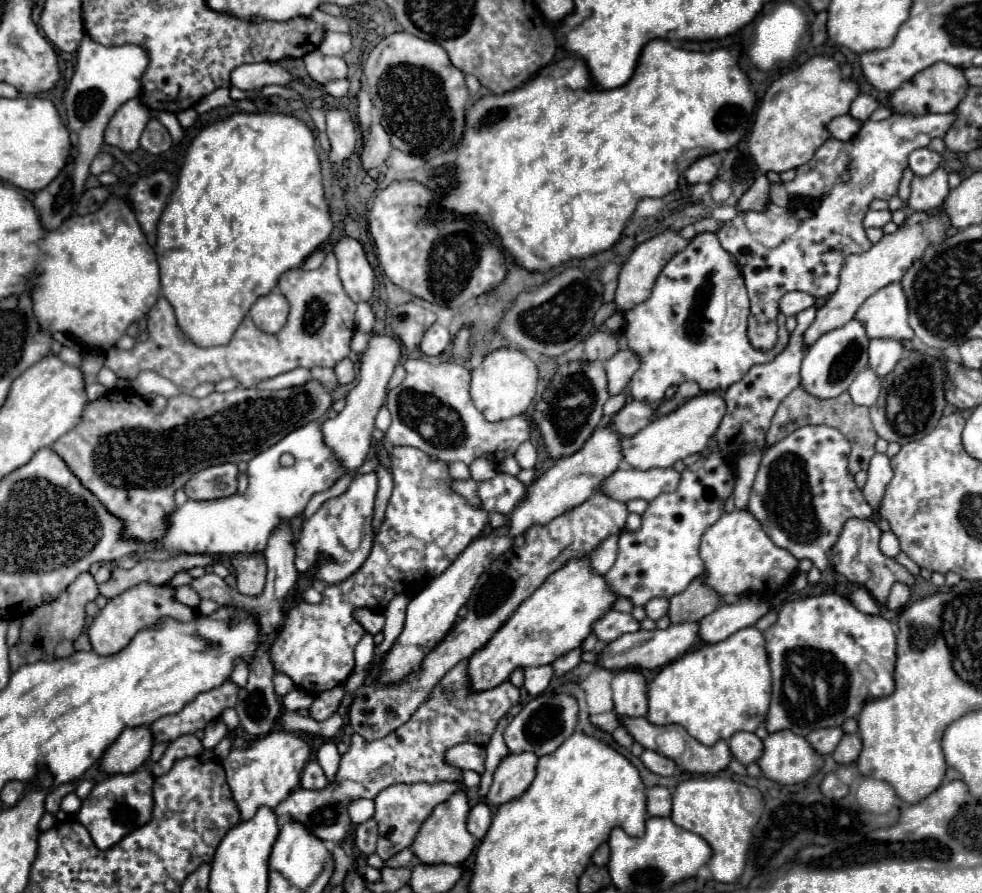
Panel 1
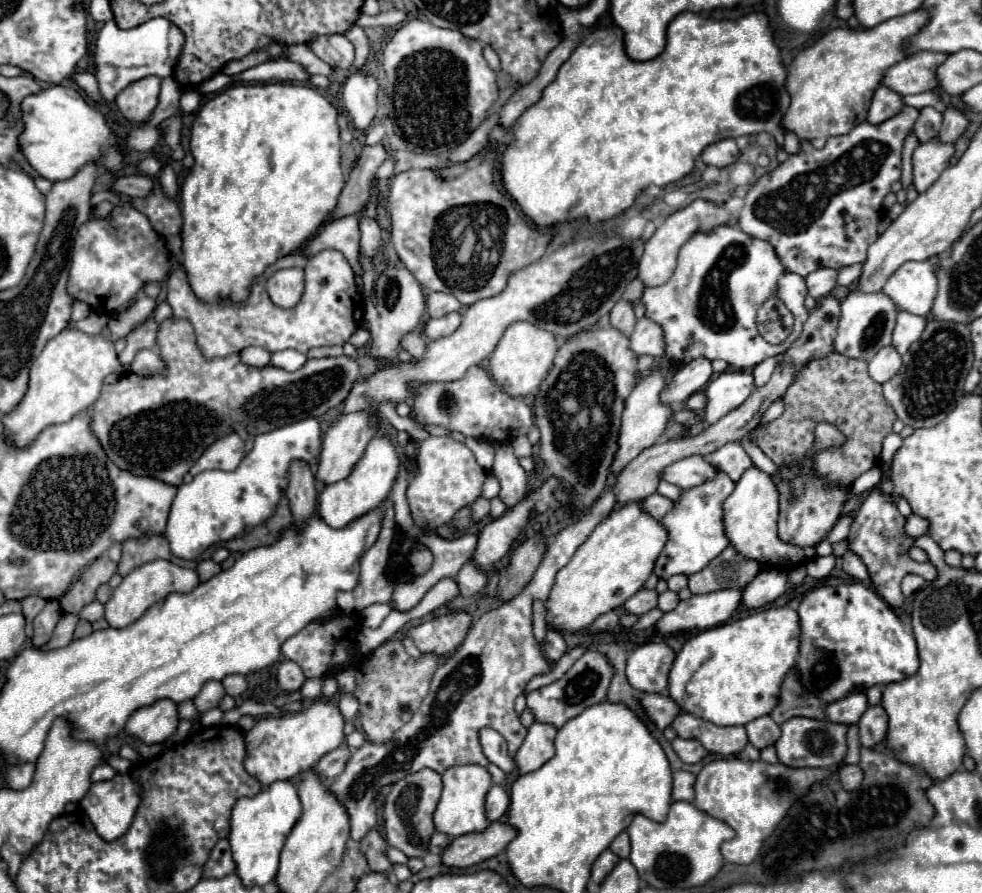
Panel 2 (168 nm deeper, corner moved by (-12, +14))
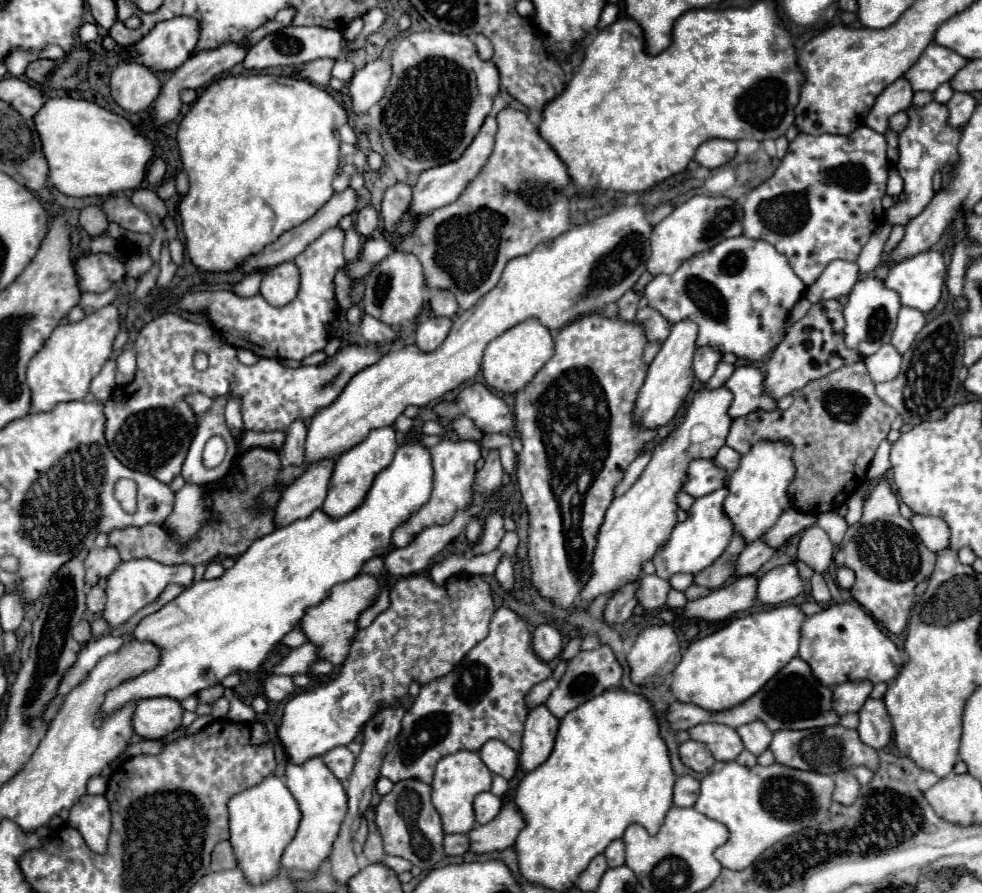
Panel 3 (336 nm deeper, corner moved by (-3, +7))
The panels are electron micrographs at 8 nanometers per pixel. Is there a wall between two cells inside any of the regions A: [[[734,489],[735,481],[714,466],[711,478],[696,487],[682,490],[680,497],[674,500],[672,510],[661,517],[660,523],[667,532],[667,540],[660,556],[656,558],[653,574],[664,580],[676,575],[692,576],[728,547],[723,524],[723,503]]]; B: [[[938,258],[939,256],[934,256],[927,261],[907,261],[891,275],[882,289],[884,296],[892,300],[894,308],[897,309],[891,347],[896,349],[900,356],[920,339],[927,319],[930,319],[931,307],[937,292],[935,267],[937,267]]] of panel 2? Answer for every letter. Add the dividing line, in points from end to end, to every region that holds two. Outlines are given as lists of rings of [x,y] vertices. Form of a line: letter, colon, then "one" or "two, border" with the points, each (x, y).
A: one
B: two, border (897, 312), (911, 312), (926, 319)

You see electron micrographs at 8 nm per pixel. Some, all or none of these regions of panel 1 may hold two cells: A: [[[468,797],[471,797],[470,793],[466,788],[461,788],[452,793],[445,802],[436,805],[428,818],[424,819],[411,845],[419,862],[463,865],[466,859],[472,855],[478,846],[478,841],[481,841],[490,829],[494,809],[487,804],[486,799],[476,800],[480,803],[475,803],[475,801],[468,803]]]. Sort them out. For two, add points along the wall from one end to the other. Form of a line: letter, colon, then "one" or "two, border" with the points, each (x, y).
A: two, border (472, 803), (466, 817), (466, 827), (478, 840)

